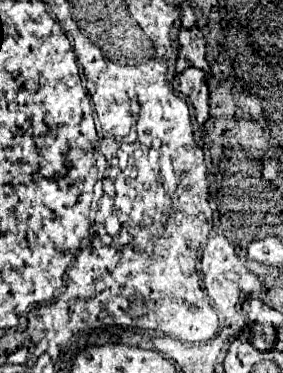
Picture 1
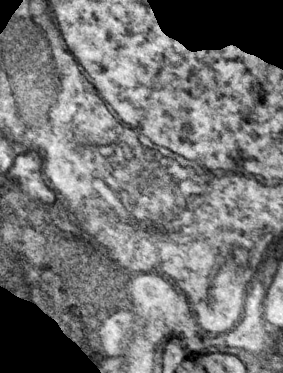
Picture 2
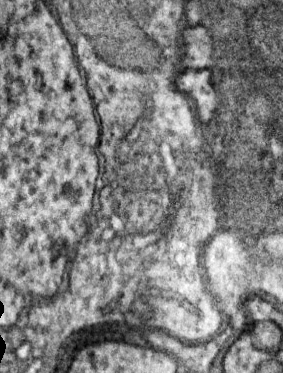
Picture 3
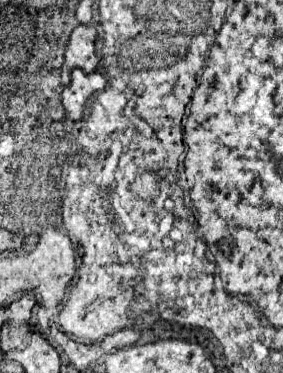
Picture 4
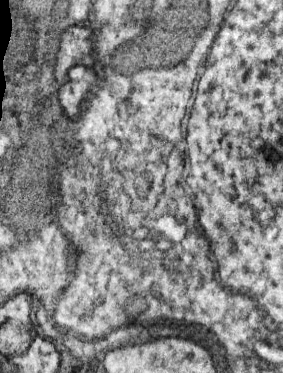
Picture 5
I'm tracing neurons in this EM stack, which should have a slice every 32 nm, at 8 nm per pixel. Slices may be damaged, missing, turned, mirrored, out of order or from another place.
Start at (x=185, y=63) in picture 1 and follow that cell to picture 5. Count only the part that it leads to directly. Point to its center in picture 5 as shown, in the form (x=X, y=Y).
(x=75, y=41)

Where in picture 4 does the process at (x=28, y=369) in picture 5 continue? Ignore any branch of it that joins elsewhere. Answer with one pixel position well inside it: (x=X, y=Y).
(x=41, y=361)

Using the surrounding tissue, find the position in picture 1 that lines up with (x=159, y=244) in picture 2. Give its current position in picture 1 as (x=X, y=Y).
(x=177, y=234)

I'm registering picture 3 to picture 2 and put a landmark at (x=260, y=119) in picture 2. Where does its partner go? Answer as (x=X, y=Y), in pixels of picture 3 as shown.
(x=17, y=243)

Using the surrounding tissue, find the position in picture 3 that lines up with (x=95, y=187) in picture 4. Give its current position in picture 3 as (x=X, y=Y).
(x=187, y=187)

